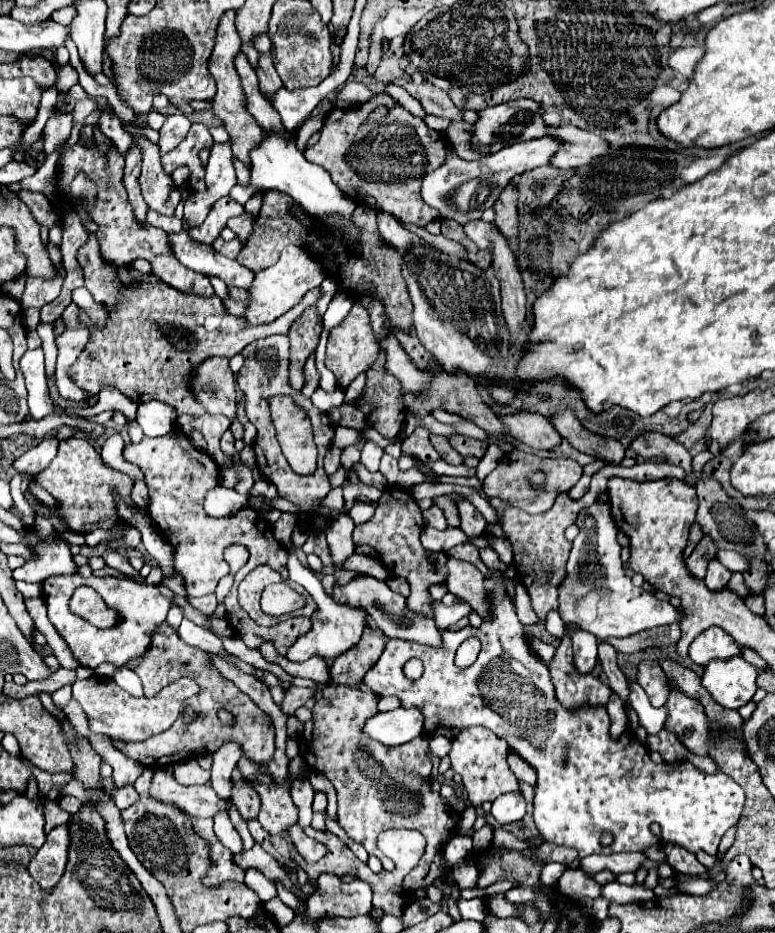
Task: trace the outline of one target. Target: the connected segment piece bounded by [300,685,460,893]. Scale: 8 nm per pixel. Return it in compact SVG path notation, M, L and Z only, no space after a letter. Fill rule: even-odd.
M326 685L322 689L322 699L316 699L316 705L312 707L312 713L314 713L312 719L304 725L302 741L300 741L300 745L302 745L300 755L312 771L326 775L332 781L334 789L338 791L338 825L346 831L346 835L352 841L360 843L370 855L378 857L382 861L384 869L392 871L394 863L392 863L392 859L382 855L382 851L376 847L376 837L380 831L404 827L404 829L416 829L426 837L426 841L428 841L426 853L422 855L418 867L404 877L404 891L412 893L420 887L434 885L434 881L444 875L446 865L448 865L444 859L444 847L448 845L448 841L452 837L458 835L460 815L454 813L448 799L442 799L442 795L438 791L434 791L428 781L430 771L432 771L432 761L428 757L428 739L426 737L422 737L422 747L406 747L406 745L388 747L388 745L382 745L380 741L372 741L364 733L364 723L378 713L378 699L380 697L374 695L372 691L361 691L358 688L345 685Z

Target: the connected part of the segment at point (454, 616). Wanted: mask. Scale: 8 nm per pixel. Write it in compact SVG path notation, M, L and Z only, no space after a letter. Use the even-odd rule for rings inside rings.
M432 601L432 611L434 611L434 619L438 623L438 629L447 630L452 623L460 621L462 617L468 617L472 613L470 605L460 603L460 605L444 605L442 601Z

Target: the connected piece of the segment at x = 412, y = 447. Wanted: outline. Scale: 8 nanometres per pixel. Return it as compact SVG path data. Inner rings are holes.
M414 431L408 439L402 441L402 455L412 455L426 463L440 459L440 455L434 451L434 447L430 447L428 435L430 435L428 431Z

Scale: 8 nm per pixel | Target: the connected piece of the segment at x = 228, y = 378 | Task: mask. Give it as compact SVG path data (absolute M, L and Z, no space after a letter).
M208 357L194 367L190 391L206 413L222 413L230 421L236 419L236 377L226 357Z

